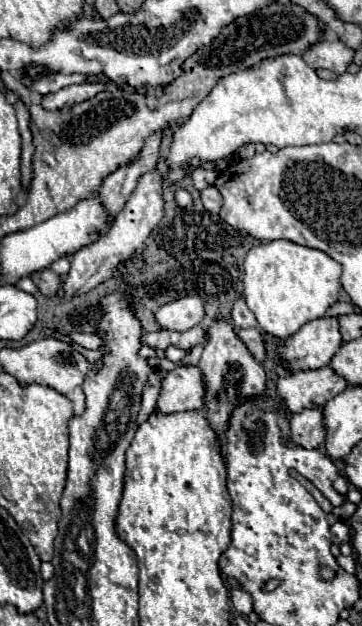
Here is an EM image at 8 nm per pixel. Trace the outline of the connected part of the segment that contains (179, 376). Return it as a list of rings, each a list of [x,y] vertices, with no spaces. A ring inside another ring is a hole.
[[[177,367],[161,381],[155,413],[203,411],[203,381],[199,367]]]

